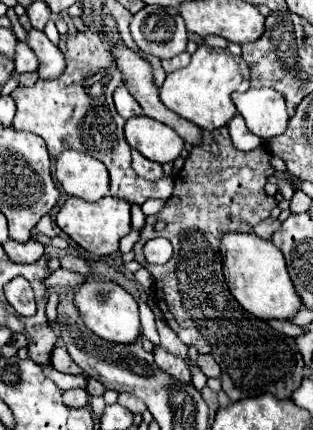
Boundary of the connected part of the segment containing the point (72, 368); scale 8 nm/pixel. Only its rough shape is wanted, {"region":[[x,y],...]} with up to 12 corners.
{"region":[[64,345],[52,353],[52,365],[56,371],[86,375],[68,355]]}

